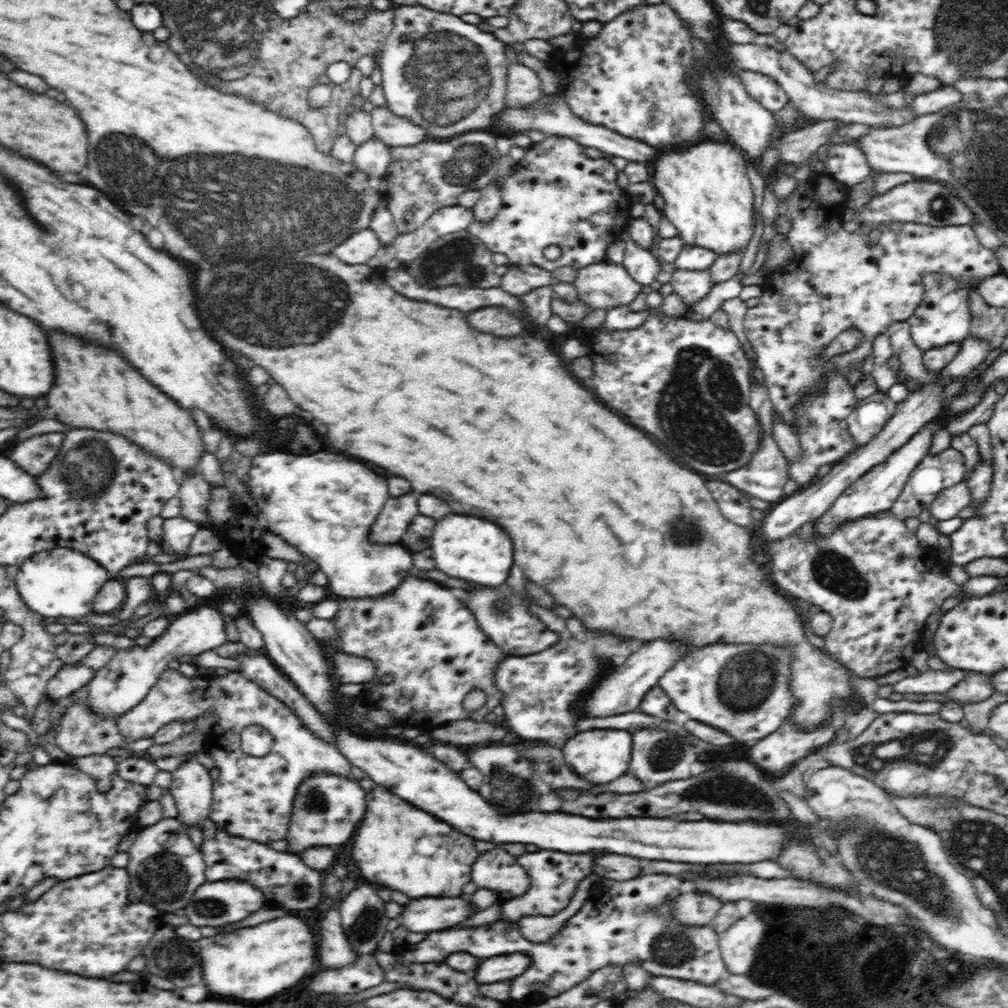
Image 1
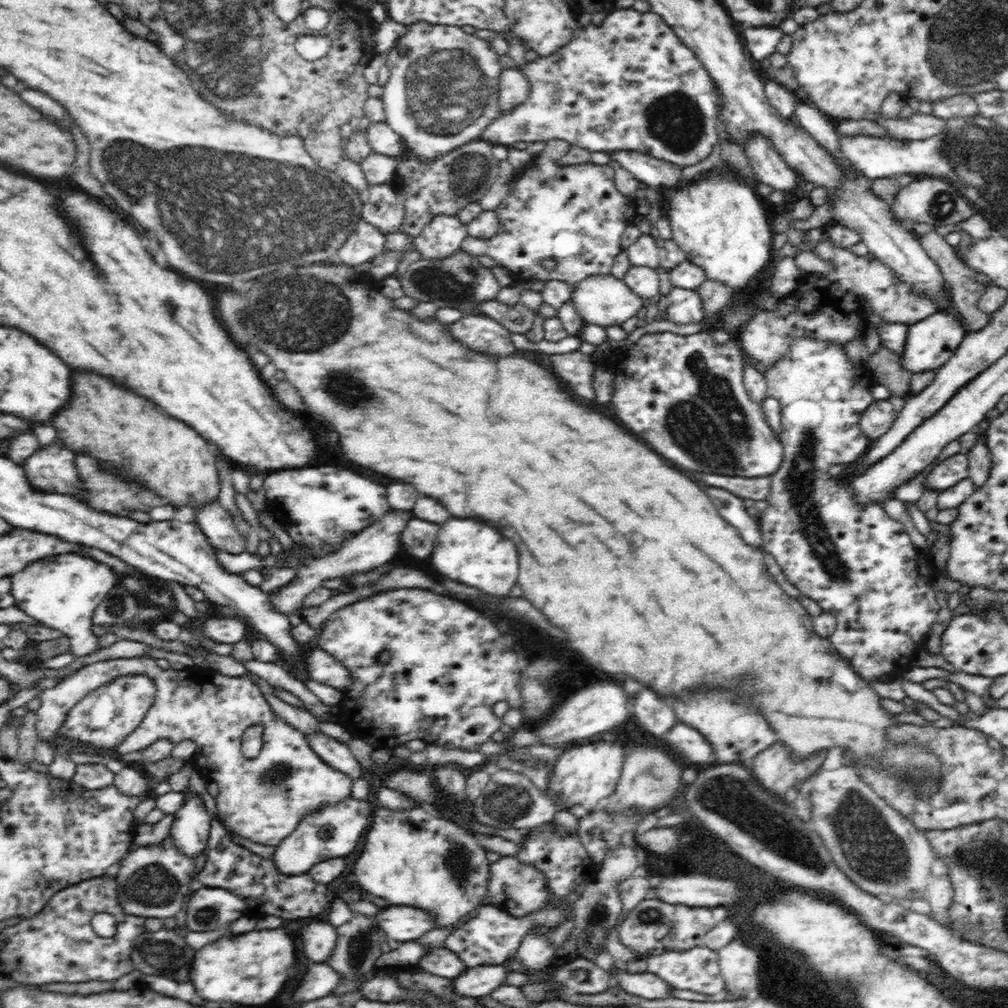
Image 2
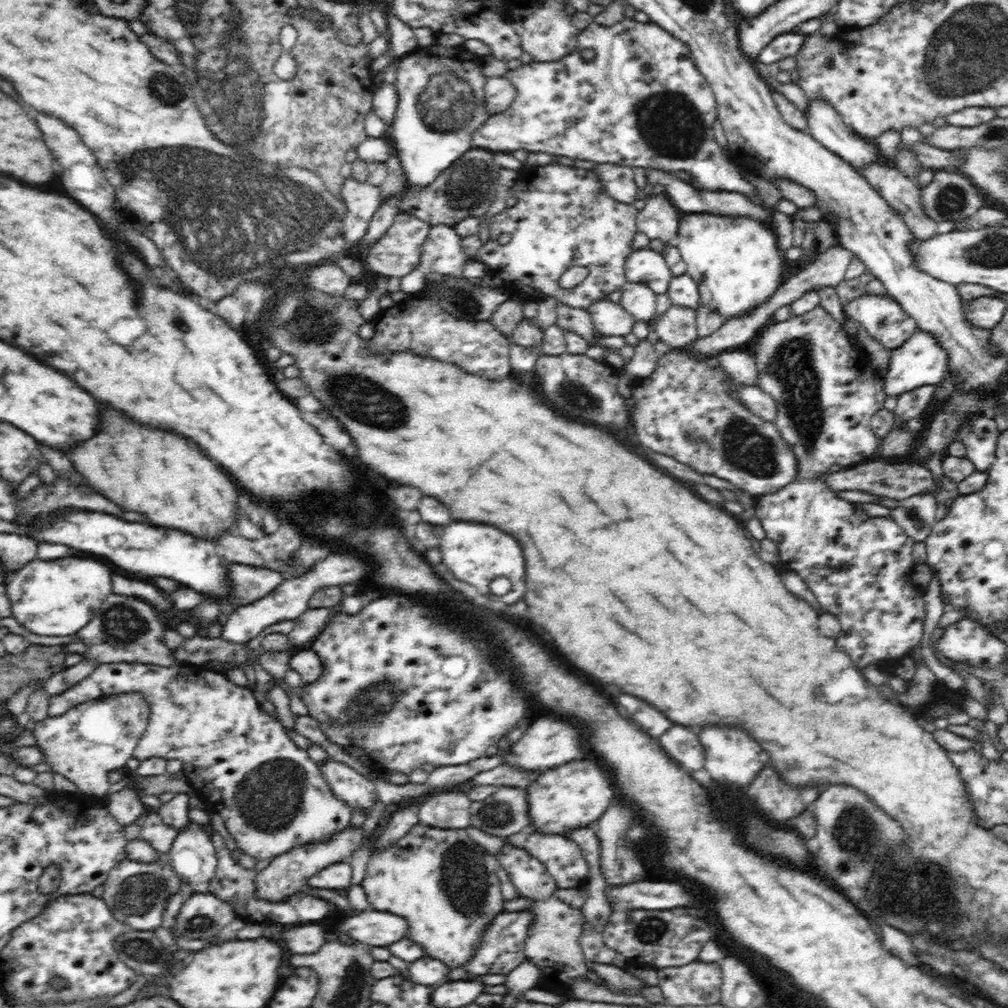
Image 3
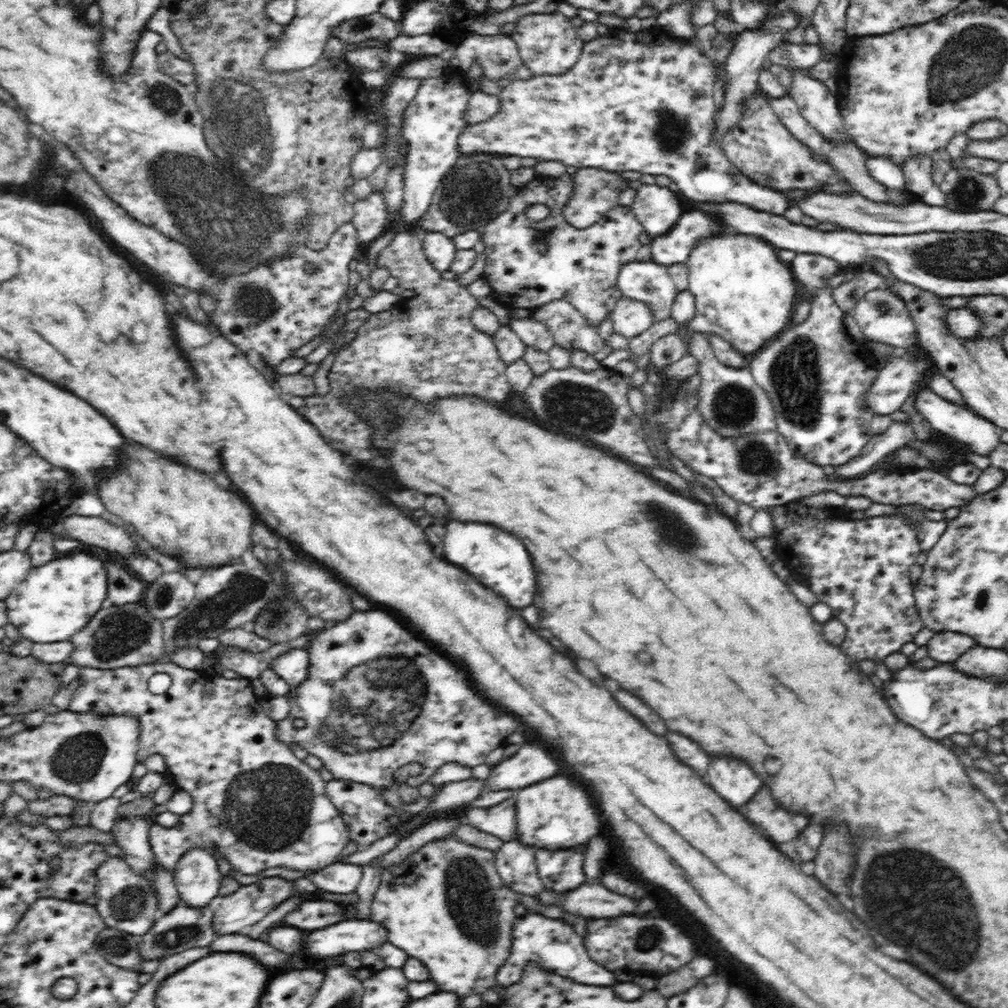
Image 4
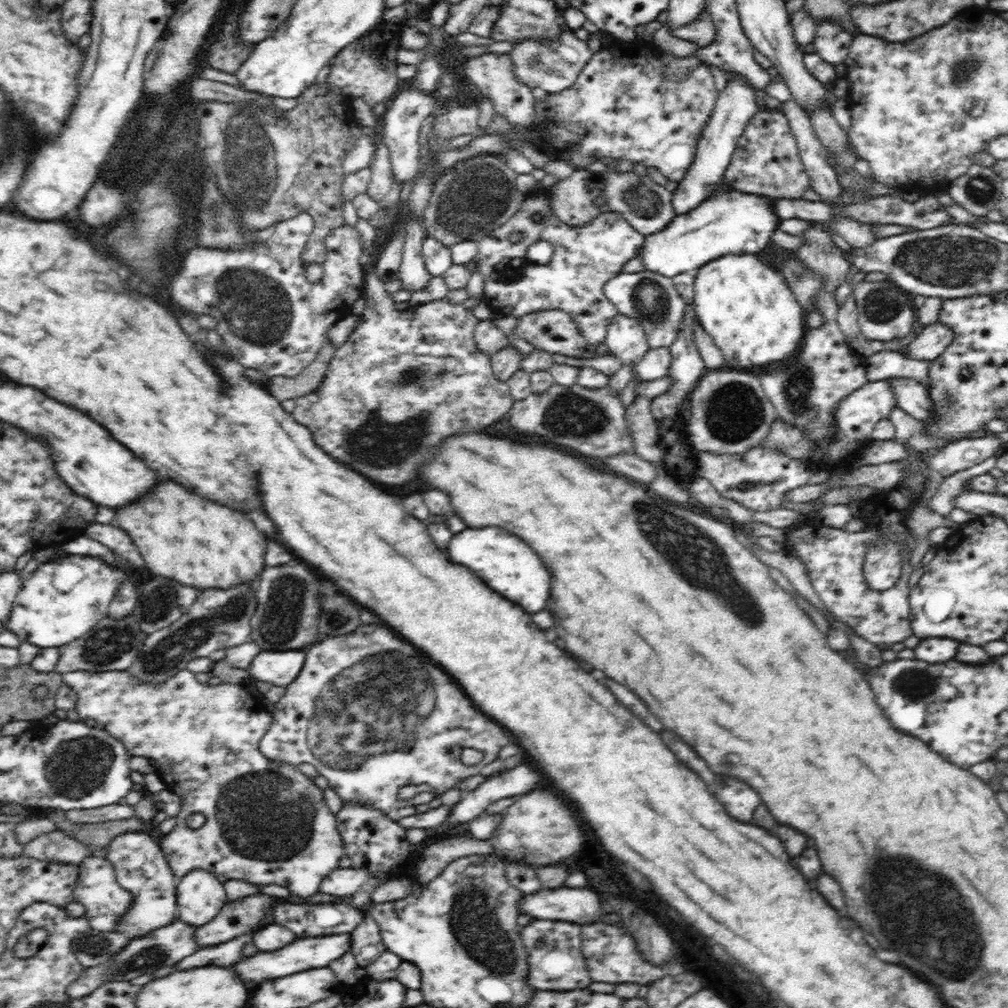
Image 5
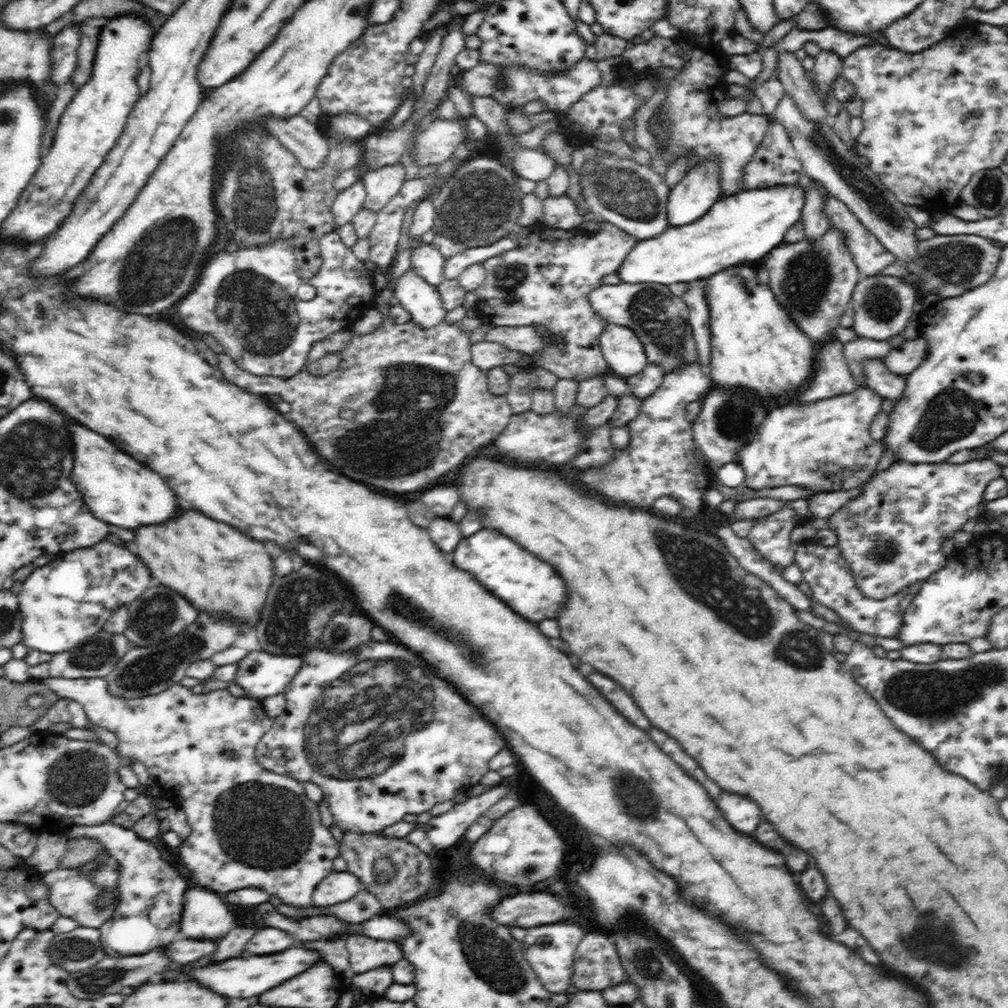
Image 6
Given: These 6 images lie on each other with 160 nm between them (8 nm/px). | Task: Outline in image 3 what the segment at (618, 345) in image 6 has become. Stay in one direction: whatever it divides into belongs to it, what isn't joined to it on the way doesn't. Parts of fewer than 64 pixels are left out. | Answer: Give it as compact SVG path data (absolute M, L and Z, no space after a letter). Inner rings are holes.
M626 282L621 288L621 307L626 312L629 312L635 322L646 322L648 323L654 316L656 310L656 293L641 282Z

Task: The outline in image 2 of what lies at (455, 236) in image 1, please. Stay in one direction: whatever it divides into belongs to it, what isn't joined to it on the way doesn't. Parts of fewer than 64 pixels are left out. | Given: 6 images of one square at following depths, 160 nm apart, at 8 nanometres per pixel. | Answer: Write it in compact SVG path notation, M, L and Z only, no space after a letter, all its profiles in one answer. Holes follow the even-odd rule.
M460 248L448 258L421 258L411 263L399 279L404 294L420 302L436 304L438 308L456 308L464 314L478 314L478 304L496 299L501 287L490 268L482 267L476 257L479 256L464 252Z

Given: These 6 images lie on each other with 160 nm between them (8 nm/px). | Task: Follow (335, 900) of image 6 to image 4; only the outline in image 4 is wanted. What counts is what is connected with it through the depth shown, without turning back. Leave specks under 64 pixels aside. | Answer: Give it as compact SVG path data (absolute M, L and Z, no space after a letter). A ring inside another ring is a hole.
M336 862L308 877L324 892L352 893L362 878L362 865Z

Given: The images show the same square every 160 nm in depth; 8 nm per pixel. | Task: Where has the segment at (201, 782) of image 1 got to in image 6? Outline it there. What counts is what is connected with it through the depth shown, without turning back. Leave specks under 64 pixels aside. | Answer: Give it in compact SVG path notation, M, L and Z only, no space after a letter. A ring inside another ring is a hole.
M202 886L187 889L180 924L184 938L220 940L232 928L236 928L234 916L218 894L204 890Z

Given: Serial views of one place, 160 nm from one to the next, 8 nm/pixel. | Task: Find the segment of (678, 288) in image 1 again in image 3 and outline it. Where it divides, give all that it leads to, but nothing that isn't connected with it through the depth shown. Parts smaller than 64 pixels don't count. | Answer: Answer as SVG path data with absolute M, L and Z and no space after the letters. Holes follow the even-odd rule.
M672 304L657 320L656 336L672 349L689 348L690 343L699 338L696 321L697 314L694 308Z

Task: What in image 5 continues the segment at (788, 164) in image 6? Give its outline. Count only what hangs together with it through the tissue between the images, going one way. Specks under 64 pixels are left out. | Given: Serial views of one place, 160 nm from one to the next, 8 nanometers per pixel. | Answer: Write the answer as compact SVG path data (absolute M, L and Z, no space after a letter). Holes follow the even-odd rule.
M763 108L751 118L742 136L738 138L724 181L731 186L732 191L764 195L770 199L802 198L802 193L809 189L809 178L784 113Z

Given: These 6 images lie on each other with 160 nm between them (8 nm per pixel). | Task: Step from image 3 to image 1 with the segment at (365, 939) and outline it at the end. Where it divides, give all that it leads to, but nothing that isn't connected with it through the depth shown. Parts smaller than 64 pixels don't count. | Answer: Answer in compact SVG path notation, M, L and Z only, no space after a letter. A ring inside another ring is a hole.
M468 895L461 896L438 896L411 899L409 904L403 906L400 915L400 925L408 932L434 932L438 930L450 929L452 926L466 920L475 914L477 910L469 904Z

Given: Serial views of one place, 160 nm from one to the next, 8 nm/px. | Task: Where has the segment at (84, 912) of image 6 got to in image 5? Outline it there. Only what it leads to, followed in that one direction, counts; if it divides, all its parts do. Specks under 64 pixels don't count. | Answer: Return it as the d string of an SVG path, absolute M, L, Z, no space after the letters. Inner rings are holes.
M86 857L80 864L73 901L85 906L85 917L94 930L112 931L117 927L121 916L125 914L133 896L118 884L114 867L105 857Z

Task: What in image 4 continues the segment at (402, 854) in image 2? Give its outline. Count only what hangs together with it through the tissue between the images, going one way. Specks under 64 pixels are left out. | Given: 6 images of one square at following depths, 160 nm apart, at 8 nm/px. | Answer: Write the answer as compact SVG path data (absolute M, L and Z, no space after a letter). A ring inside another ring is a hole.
M447 836L443 839L437 839L432 842L428 842L424 844L421 848L418 848L414 854L410 854L404 862L400 862L400 864L396 864L396 866L390 866L390 868L386 868L386 870L382 871L381 883L378 886L378 890L376 890L376 894L374 894L374 900L370 902L370 919L374 922L379 922L384 928L387 930L386 943L393 944L398 948L401 948L404 952L406 952L408 957L416 958L420 960L424 967L430 970L430 981L435 982L438 986L438 991L446 991L452 992L458 997L468 997L470 994L474 995L486 995L488 990L491 990L494 986L497 986L497 971L505 966L508 961L508 958L511 956L510 948L512 948L512 924L514 924L514 920L516 920L517 916L514 913L514 907L519 901L523 901L524 906L528 912L542 914L542 916L547 916L548 918L559 918L562 920L566 920L570 923L570 926L574 927L574 931L578 933L578 936L584 938L585 937L585 928L588 918L582 918L577 914L570 914L569 912L564 912L557 905L549 905L545 906L536 899L536 897L530 895L521 895L520 893L510 890L508 885L505 882L502 882L502 877L497 872L497 868L495 867L495 853L490 852L490 850L484 850L480 848L472 848L469 844L464 844L461 840L456 840L453 836Z

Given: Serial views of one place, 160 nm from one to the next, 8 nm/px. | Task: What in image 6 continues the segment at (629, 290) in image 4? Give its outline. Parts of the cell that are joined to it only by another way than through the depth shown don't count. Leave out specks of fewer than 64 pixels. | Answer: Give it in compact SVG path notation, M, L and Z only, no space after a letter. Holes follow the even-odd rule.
M656 283L604 284L589 294L593 311L610 324L624 326L634 332L645 348L649 362L659 364L662 372L670 374L682 364L698 362L696 341L688 324L689 308L681 297L676 296L669 286Z

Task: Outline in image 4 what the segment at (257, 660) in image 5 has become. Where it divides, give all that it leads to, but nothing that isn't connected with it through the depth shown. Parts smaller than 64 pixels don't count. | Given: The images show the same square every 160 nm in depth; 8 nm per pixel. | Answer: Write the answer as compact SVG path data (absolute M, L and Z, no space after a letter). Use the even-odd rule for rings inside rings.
M297 644L296 647L292 647L278 655L269 664L269 668L282 677L282 680L288 682L292 688L297 687L306 680L309 666L309 652L306 647L301 647Z

